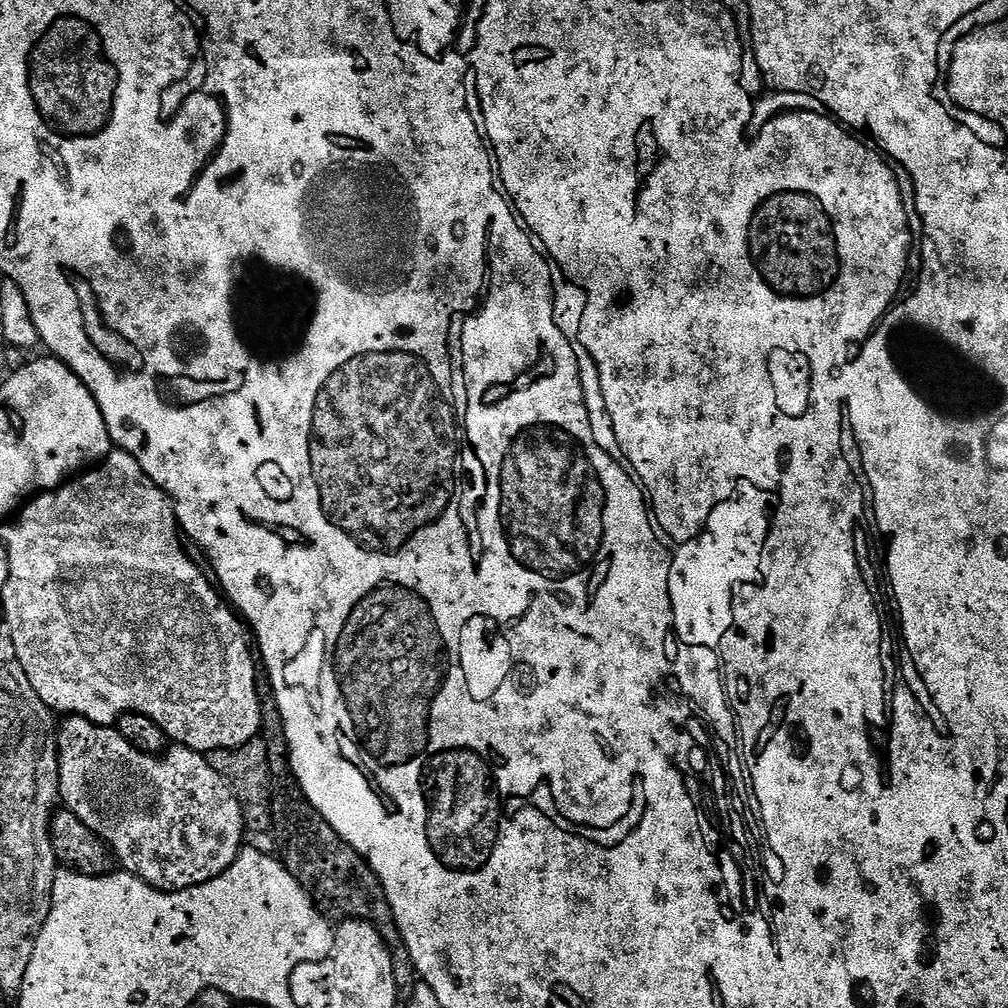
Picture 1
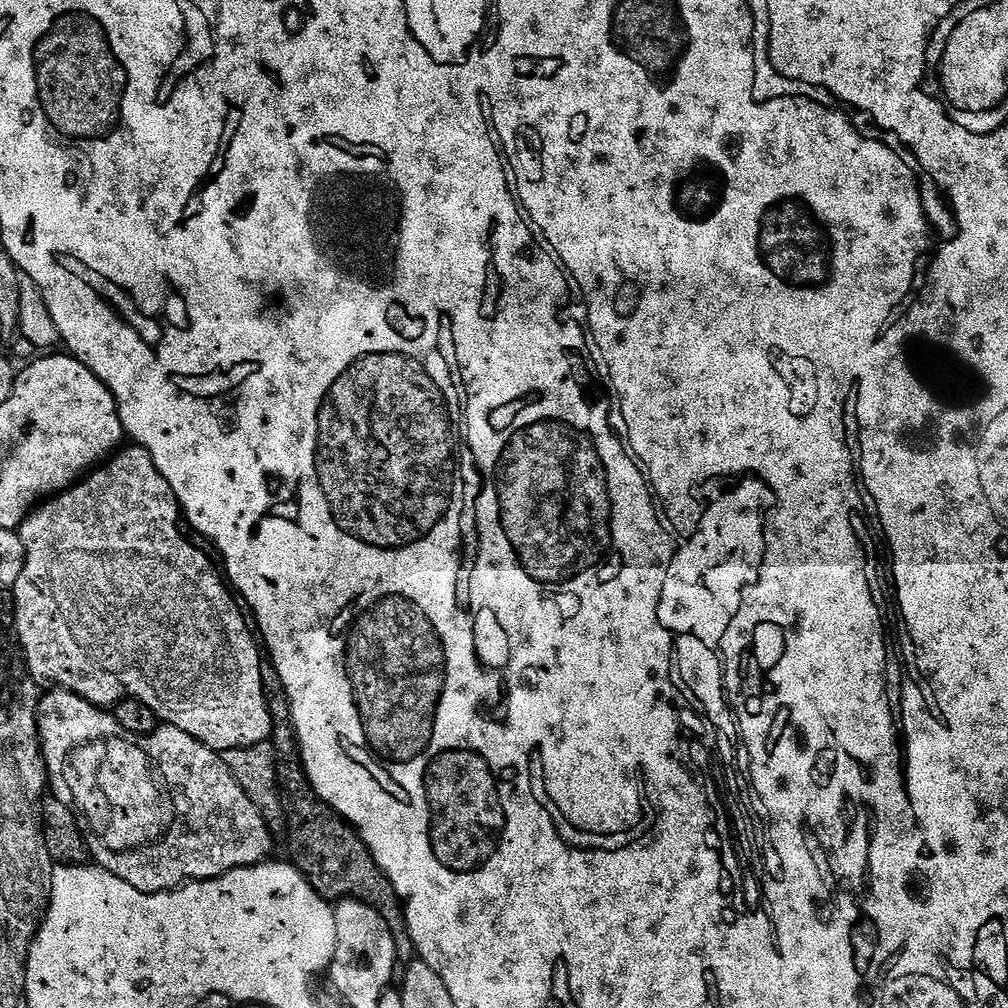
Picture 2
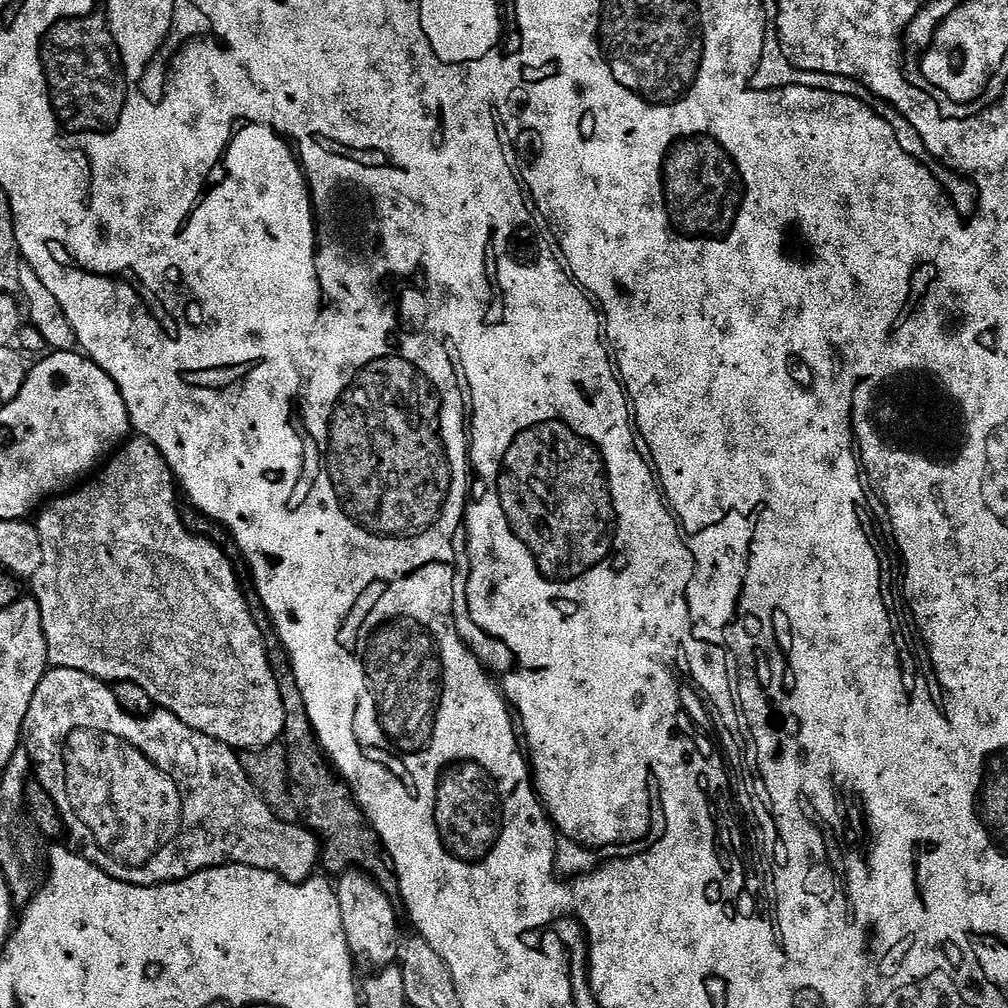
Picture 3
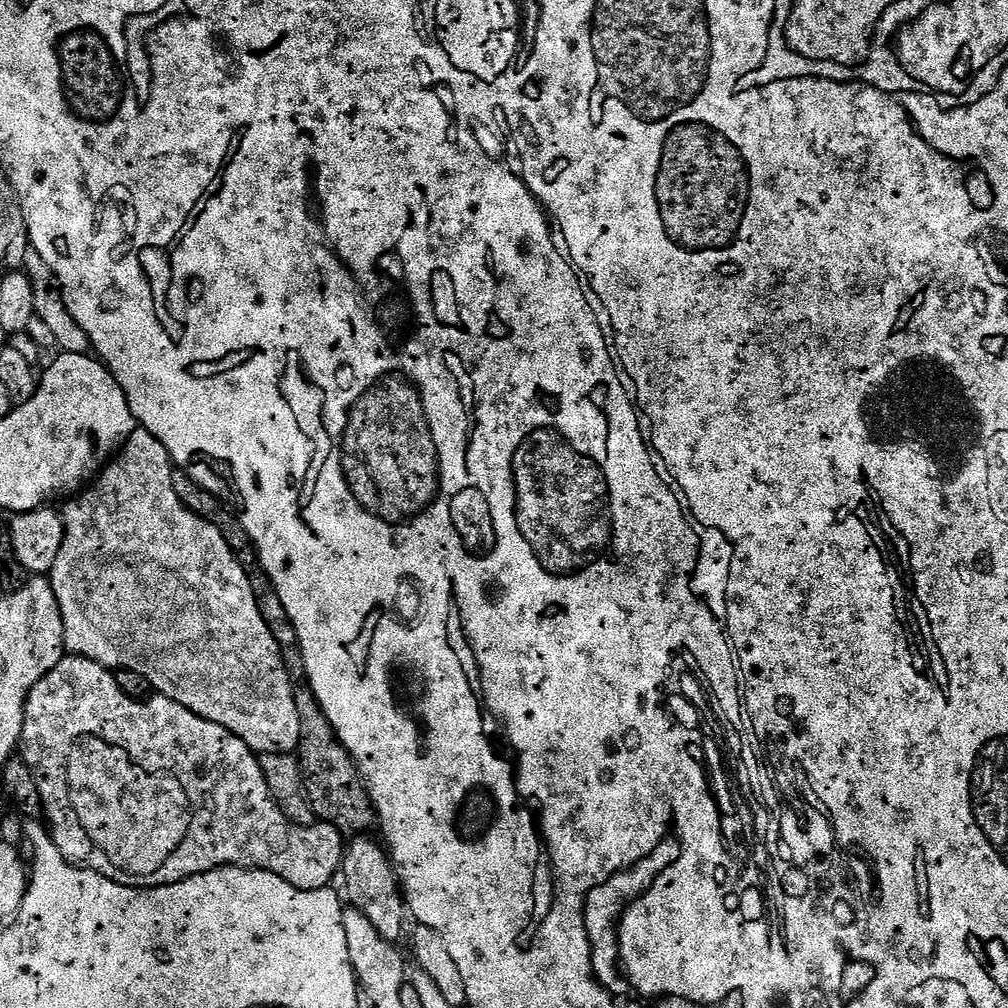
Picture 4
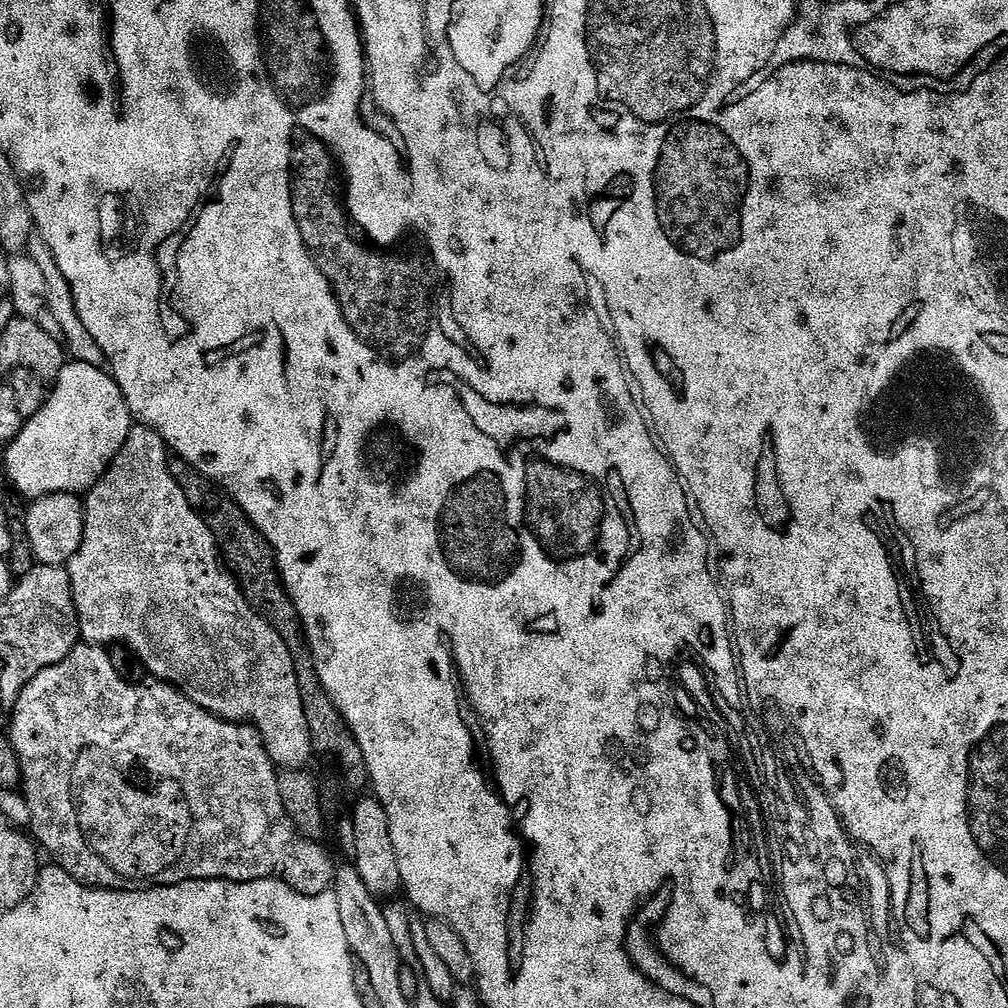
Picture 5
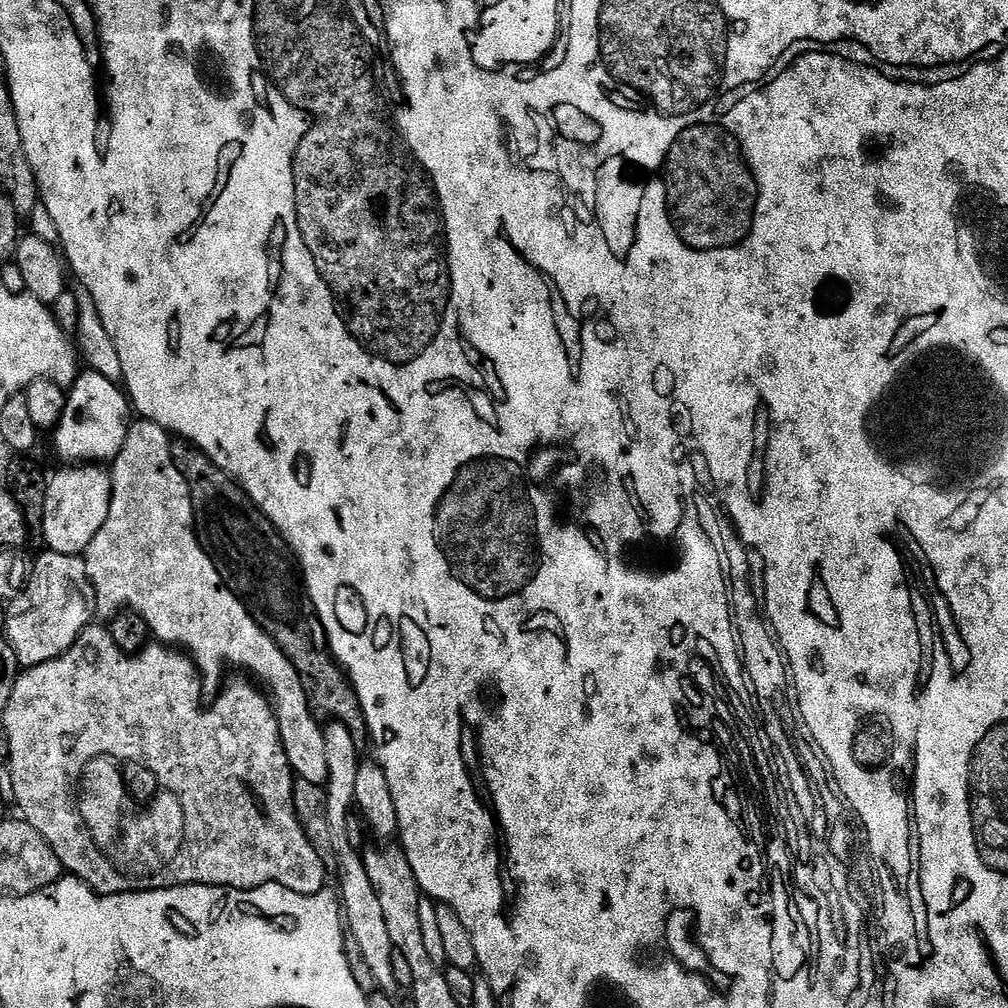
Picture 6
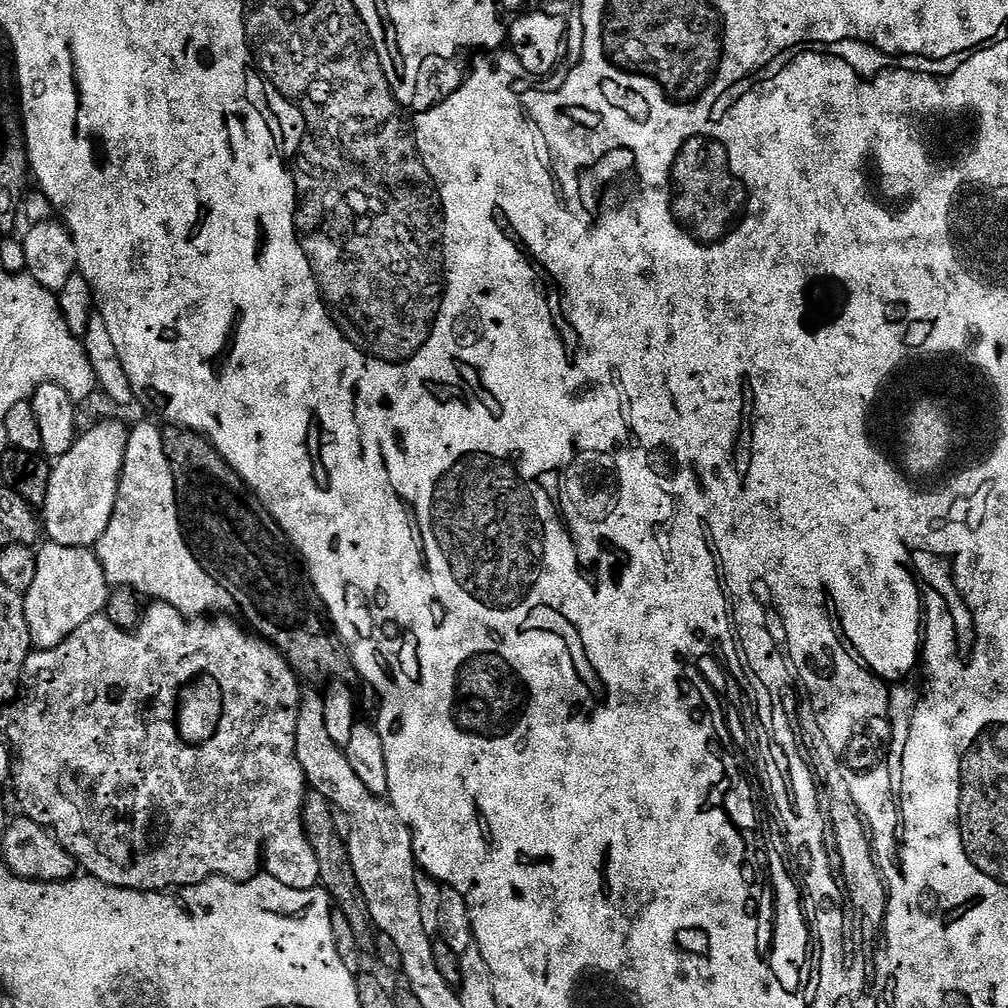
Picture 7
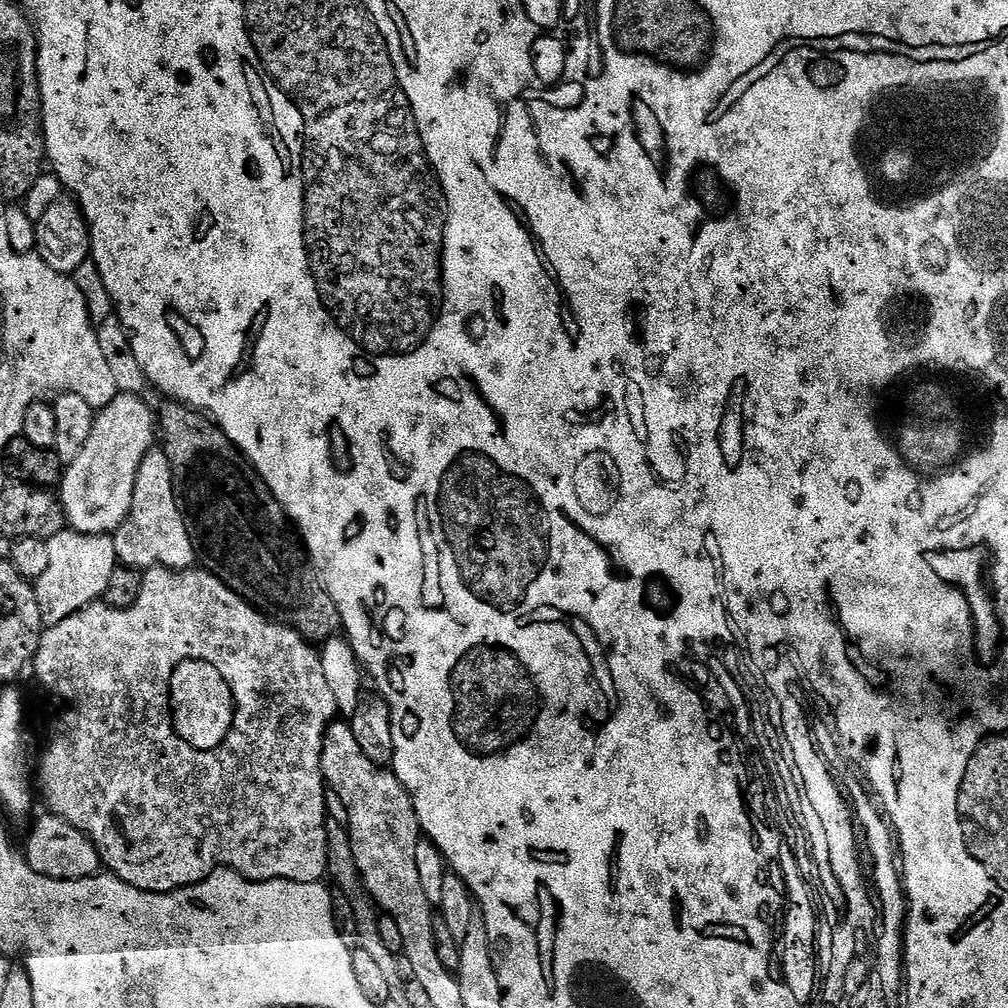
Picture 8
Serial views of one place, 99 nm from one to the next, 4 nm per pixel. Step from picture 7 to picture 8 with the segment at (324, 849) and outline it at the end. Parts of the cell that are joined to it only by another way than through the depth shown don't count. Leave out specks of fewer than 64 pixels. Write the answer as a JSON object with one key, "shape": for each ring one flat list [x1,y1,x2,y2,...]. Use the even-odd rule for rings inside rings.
{"shape":[[336,818,329,819,328,822,328,871,327,879,333,880,335,891,346,894,346,898,350,898,350,906,354,909,354,922,356,923,356,933,358,934,358,946,362,950,366,950,366,954,374,957,376,965,379,966,384,973,384,980,390,989,390,1001,393,1005,403,1005,406,1001,406,976,400,973,401,961,394,953,390,953,382,942,381,935,378,934,378,924,381,918,381,913,376,907,375,900,372,899,364,888,364,879,358,870,358,862,354,862,354,850,352,843,348,837,347,827,343,823,340,824],[400,963,400,964,399,964]]}

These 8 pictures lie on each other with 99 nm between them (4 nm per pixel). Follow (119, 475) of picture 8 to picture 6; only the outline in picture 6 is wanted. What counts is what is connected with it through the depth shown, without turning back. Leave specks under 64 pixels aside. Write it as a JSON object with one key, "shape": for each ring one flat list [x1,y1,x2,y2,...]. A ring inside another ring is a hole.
{"shape":[[84,462,79,466,64,466,61,472,51,473,46,490,42,535,47,551,58,554,81,555,94,542,94,534,102,530,106,514,110,514,112,477,109,469]]}

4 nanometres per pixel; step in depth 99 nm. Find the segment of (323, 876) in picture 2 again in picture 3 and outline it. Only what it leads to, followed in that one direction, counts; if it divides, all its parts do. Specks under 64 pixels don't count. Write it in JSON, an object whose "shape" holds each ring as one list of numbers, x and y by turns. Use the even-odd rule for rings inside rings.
{"shape":[[269,651,268,661,274,670,274,678,278,682,282,706,286,713,282,743,288,750,288,789,303,827,314,832,320,839,320,864,325,868,323,871,336,872,335,874,353,870,367,872,386,895,395,897,400,891,400,884,391,863,382,851,379,836,365,820,364,812,356,804,352,789,330,767,329,761,316,743,315,736,312,735,312,724,304,713,302,694,298,690,298,682,294,678,287,652]]}

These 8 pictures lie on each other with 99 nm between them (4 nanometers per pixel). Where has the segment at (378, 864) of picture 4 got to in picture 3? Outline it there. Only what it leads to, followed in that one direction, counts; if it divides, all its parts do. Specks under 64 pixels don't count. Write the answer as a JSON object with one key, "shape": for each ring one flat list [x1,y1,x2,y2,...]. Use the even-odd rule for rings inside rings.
{"shape":[[353,870,343,873,335,881,334,891,342,914,342,926,346,934,348,949,353,957,365,960,375,966,392,966,400,955,400,924,396,921,396,908,393,897,386,895,380,885,367,872]]}

